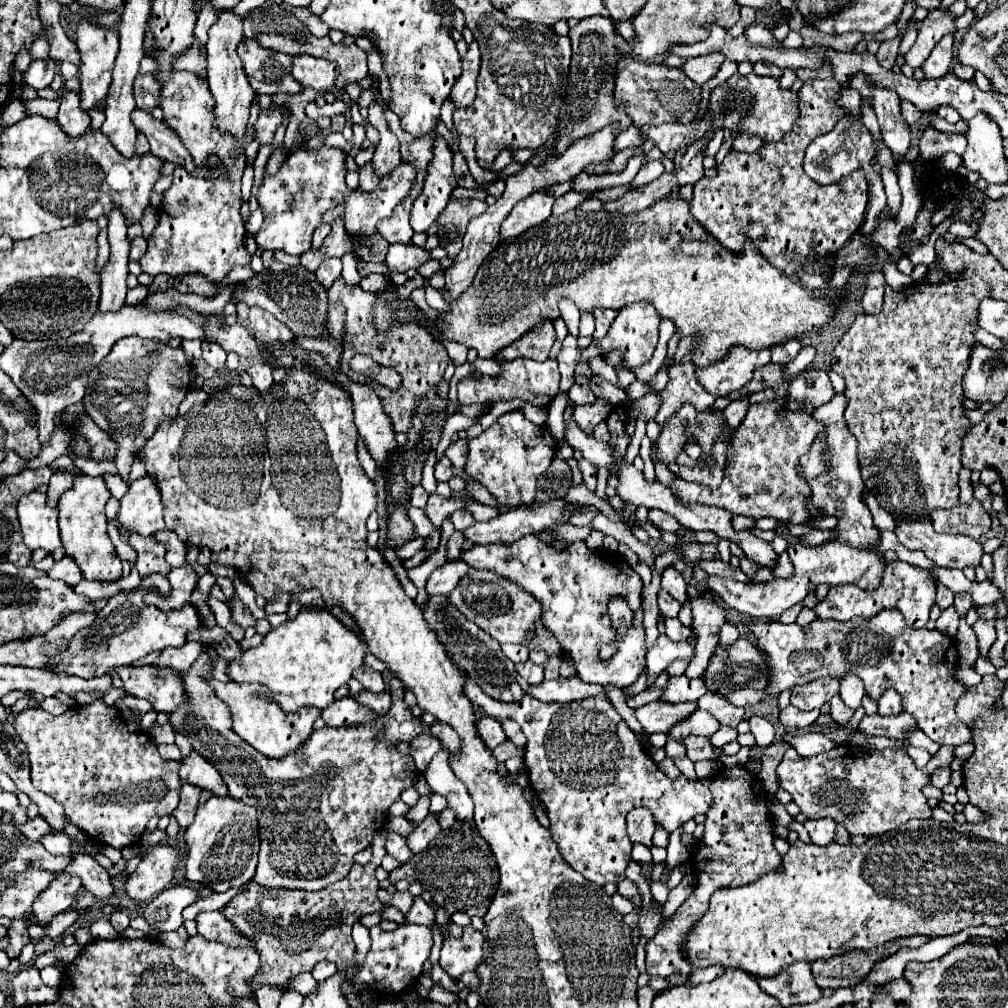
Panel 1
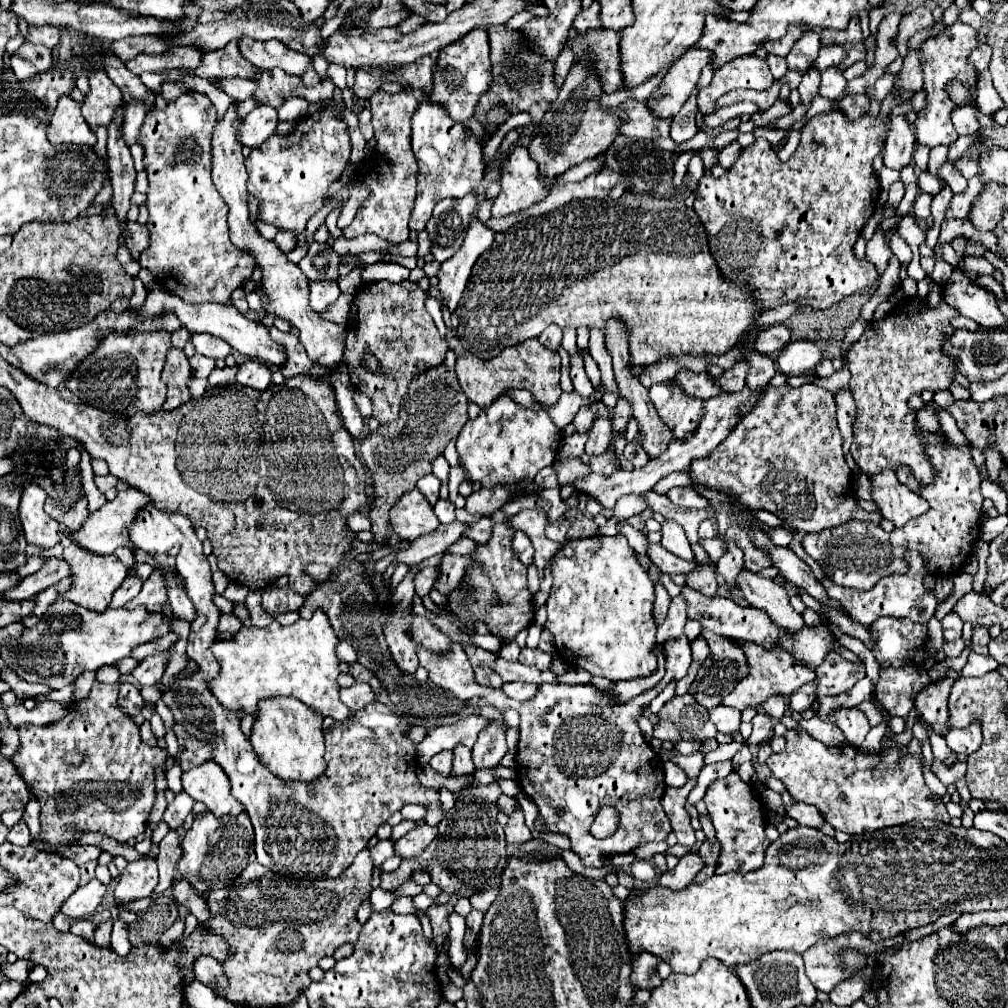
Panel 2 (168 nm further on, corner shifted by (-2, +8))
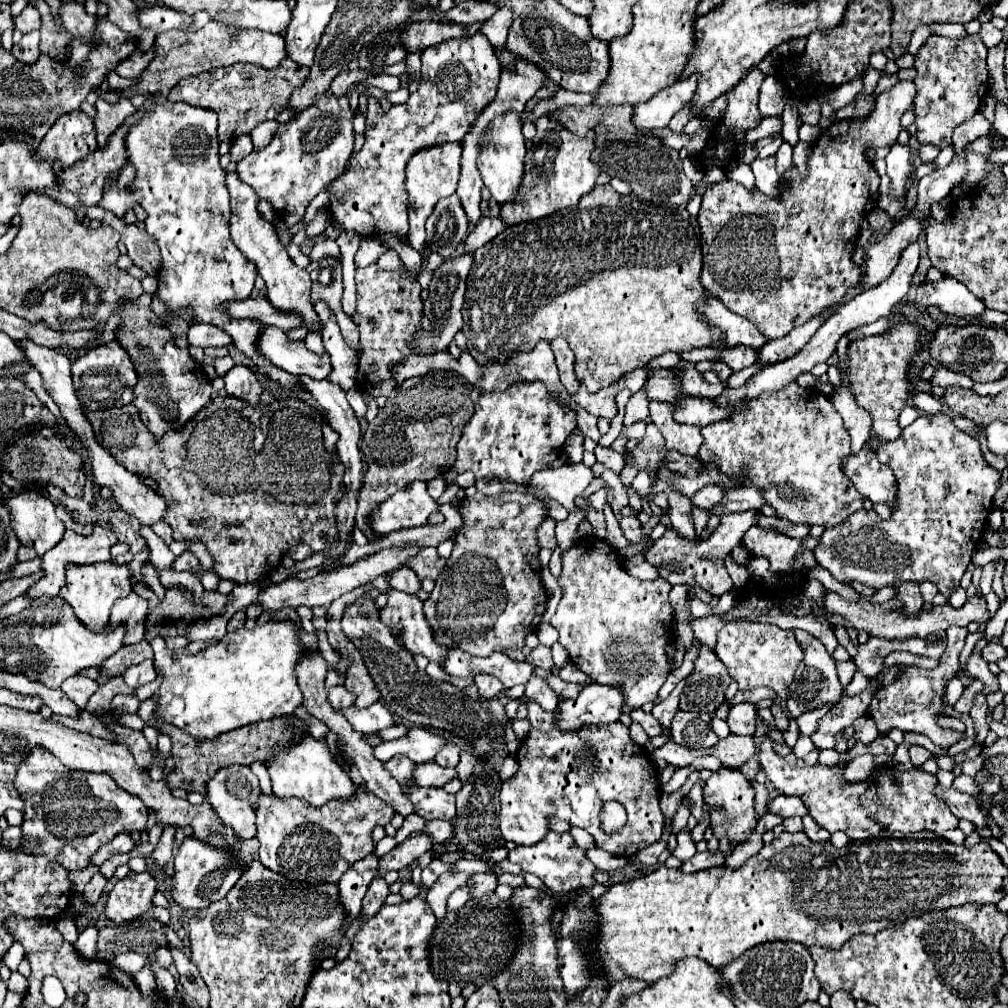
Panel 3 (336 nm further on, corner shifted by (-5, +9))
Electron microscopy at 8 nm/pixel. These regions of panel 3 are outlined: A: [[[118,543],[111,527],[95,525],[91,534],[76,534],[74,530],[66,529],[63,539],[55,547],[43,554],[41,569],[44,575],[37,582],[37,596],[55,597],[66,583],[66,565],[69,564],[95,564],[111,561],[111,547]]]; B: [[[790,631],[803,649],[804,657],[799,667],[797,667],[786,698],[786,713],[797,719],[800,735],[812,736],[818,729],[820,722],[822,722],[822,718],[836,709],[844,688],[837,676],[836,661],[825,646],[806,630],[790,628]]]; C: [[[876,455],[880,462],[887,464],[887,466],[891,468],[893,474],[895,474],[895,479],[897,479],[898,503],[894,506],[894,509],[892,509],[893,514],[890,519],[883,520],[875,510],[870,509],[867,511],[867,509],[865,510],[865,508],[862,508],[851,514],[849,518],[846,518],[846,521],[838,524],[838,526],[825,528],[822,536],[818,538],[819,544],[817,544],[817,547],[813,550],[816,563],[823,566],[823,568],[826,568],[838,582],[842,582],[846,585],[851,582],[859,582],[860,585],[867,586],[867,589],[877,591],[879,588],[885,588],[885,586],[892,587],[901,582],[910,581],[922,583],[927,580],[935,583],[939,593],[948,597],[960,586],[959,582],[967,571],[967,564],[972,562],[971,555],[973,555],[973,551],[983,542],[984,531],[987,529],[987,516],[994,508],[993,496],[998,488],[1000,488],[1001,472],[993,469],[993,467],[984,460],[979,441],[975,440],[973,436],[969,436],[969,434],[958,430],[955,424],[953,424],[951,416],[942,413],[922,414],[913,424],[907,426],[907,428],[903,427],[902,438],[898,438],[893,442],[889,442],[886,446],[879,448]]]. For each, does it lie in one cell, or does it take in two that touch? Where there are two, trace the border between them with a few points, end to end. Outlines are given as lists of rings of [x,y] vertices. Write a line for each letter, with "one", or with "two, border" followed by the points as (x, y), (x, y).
A: one
B: two, border (837, 703), (822, 703), (816, 708), (808, 709), (801, 713), (796, 718)
C: one

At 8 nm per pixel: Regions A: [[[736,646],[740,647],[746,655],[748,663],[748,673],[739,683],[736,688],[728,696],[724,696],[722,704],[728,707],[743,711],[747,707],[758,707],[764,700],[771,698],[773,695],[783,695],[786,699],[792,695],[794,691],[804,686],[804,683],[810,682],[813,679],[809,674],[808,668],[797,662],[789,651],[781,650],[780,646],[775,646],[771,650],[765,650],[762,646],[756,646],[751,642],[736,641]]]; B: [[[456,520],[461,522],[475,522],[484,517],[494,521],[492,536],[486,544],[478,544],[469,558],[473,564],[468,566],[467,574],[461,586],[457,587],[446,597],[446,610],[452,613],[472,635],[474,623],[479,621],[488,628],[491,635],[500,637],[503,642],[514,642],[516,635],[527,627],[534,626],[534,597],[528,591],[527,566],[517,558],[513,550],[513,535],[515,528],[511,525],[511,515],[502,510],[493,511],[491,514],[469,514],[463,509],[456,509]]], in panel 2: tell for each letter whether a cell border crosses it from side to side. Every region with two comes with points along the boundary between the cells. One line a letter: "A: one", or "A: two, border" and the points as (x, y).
A: one
B: one

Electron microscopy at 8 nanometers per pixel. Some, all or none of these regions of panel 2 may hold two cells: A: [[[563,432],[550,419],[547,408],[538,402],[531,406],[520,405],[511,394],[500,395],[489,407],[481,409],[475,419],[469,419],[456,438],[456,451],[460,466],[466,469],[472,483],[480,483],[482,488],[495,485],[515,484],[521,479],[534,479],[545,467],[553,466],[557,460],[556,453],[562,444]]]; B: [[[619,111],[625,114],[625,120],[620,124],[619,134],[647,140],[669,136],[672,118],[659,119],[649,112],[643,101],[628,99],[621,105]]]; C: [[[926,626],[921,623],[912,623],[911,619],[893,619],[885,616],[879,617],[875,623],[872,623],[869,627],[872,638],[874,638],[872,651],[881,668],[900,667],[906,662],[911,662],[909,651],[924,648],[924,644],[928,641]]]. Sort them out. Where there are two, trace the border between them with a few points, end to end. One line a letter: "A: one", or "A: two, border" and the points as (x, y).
A: one
B: one
C: one

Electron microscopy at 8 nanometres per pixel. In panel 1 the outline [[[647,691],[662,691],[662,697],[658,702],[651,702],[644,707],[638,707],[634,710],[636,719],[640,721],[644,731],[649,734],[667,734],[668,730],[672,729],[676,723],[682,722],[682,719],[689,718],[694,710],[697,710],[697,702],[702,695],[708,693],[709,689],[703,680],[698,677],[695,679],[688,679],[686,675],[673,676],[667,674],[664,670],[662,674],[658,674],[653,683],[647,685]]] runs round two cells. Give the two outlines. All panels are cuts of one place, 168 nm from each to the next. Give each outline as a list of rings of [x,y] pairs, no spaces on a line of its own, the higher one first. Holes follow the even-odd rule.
[[[665,670],[662,674],[658,674],[656,680],[647,687],[647,691],[662,691],[659,701],[672,704],[698,702],[698,699],[709,691],[701,677],[688,679],[683,674],[671,677]]]
[[[664,701],[651,702],[644,707],[634,710],[636,719],[640,721],[644,731],[649,734],[667,734],[676,723],[689,718],[697,710],[697,702],[665,703]]]

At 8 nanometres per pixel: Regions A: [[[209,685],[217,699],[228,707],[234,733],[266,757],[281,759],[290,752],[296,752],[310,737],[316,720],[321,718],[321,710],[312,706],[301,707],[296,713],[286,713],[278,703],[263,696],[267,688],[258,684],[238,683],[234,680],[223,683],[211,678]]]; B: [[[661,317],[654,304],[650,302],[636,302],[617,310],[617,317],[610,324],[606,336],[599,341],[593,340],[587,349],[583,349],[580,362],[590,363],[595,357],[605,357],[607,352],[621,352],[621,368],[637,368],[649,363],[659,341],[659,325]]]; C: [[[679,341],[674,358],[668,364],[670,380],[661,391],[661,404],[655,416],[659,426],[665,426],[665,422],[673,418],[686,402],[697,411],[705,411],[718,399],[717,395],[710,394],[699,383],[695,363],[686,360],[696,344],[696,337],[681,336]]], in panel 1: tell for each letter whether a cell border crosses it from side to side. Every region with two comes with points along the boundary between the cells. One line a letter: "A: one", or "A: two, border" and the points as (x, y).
A: one
B: one
C: one

